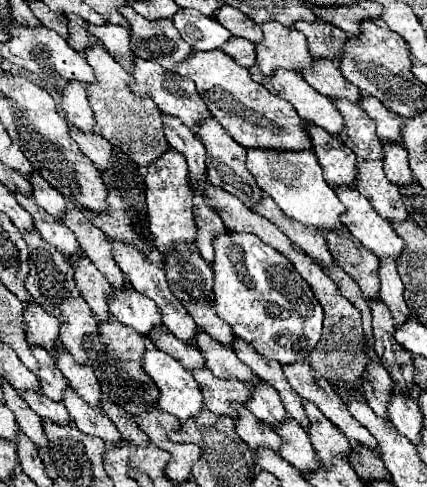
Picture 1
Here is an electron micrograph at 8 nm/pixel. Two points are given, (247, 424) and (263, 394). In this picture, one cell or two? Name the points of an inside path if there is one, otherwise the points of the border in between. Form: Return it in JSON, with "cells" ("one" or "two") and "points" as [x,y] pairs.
{"cells":"two","points":[[246,406],[257,418],[259,418],[259,420],[262,420],[266,425],[268,425],[268,427],[274,428]]}

